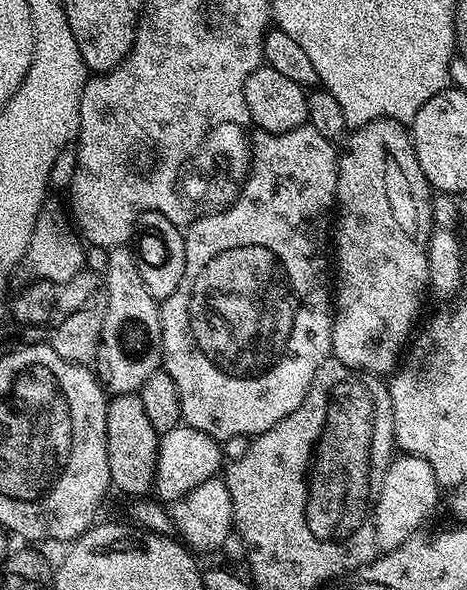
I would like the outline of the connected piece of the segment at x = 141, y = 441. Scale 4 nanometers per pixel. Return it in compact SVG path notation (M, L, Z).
M116 394L108 400L107 443L110 484L126 497L146 496L152 490L157 469L158 443L160 436L151 426L151 419L144 410L140 394Z

